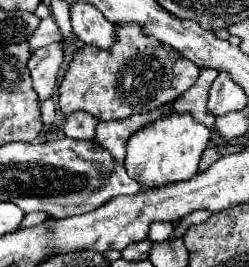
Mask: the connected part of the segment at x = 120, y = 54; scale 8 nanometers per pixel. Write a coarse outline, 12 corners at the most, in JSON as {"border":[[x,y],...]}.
{"border":[[131,22],[83,46],[59,84],[63,114],[123,120],[173,102],[199,66]]}

